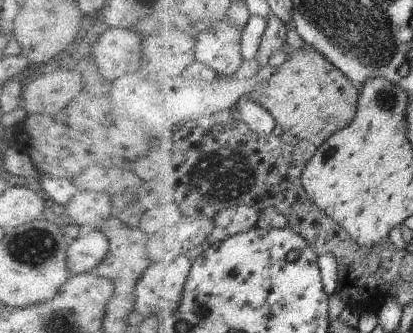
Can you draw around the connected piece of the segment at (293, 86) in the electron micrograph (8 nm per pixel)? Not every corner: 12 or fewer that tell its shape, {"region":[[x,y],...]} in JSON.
{"region":[[306,47],[246,95],[321,147],[349,127],[362,86]]}

